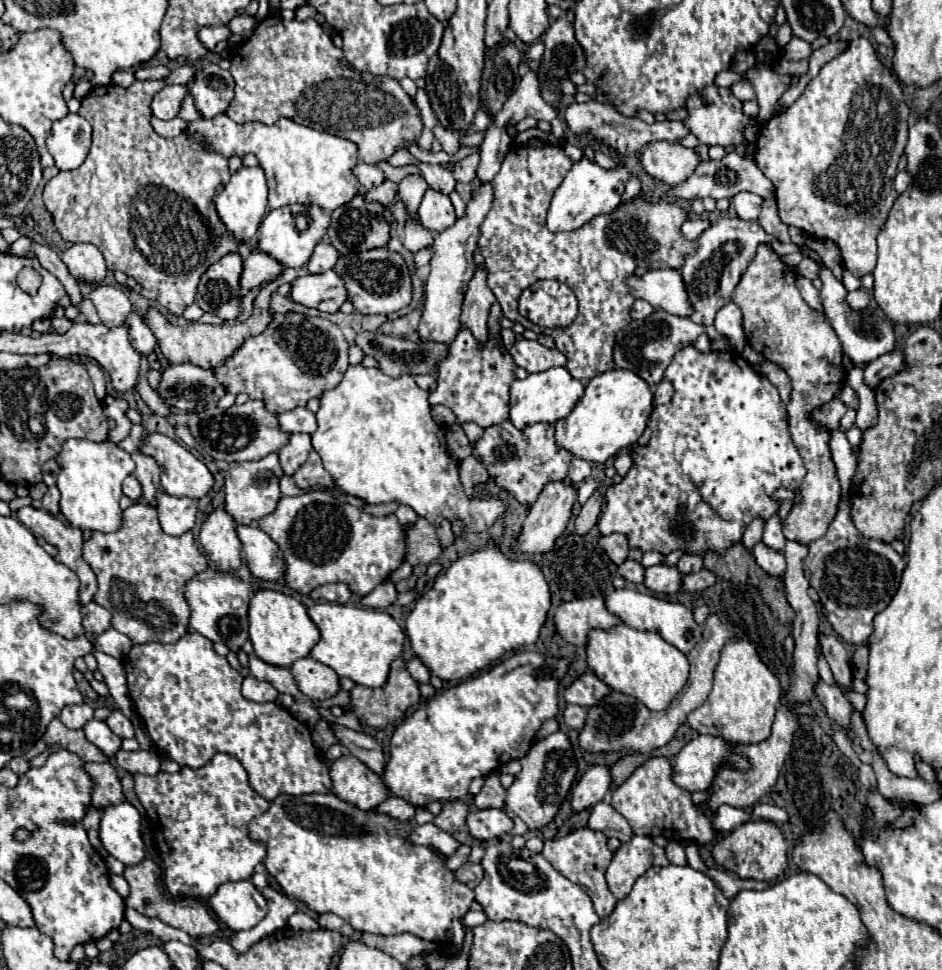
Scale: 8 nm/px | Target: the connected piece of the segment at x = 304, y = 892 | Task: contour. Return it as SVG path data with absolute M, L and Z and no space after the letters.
M333 793L311 795L279 795L271 801L271 809L249 823L249 837L267 845L265 867L283 887L283 891L317 913L335 913L353 929L375 935L413 933L421 939L445 939L453 917L463 917L469 911L473 891L459 883L443 865L443 859L423 845L413 845L405 839L411 823L401 823L377 811L361 811Z

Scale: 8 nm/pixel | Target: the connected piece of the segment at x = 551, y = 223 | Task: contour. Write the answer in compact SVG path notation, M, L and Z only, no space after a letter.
M583 157L581 161L573 163L567 177L555 191L549 211L547 211L547 227L551 233L563 233L563 231L575 231L595 219L597 215L611 213L619 207L623 189L629 181L629 169L627 167L615 167L615 169L601 169L597 163Z

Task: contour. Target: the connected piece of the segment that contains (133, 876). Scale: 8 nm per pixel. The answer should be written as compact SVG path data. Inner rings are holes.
M143 859L139 865L133 867L125 867L123 877L127 879L129 887L131 887L131 895L125 899L127 907L137 909L139 913L147 915L147 917L157 917L163 923L183 929L185 933L193 935L193 937L203 937L203 935L211 935L215 933L217 927L217 919L209 913L209 909L191 897L181 897L181 899L173 899L169 893L165 893L165 887L161 883L161 869L157 863L153 863L151 859Z

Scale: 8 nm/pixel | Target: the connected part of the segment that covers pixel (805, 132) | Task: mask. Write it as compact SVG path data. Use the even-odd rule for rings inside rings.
M859 37L841 55L821 67L819 75L807 83L793 105L773 115L759 129L755 163L775 185L781 221L799 227L811 237L833 241L841 249L843 265L857 277L871 273L877 263L875 239L889 207L897 199L893 177L907 143L907 121L909 107L903 99L901 83L881 65L869 39Z

